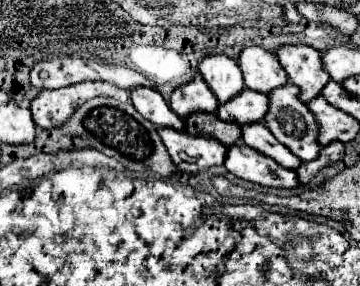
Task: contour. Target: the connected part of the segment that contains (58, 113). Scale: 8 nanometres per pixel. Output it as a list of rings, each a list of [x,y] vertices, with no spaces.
[[[81,82],[75,86],[59,88],[59,90],[43,90],[33,102],[31,102],[31,114],[37,126],[45,130],[61,128],[81,106],[83,102],[97,98],[97,96],[109,96],[119,102],[129,100],[129,92],[121,90],[107,82]]]

